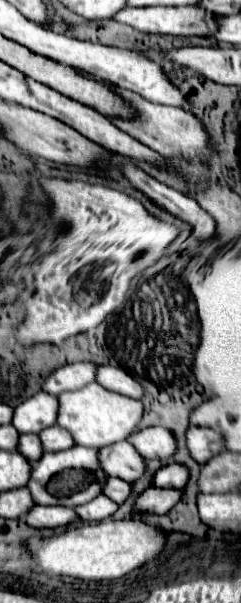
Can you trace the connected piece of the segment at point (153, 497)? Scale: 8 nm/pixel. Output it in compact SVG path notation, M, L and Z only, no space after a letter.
M148 488L142 496L138 496L136 508L148 512L148 514L166 514L172 504L180 502L182 498L182 490L174 490L174 488Z

